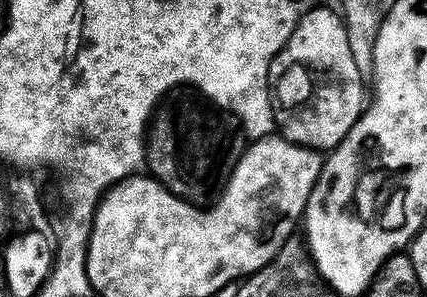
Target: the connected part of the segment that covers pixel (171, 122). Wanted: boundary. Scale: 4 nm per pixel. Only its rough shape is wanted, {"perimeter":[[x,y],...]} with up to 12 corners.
{"perimeter":[[200,92],[147,126],[148,173],[180,198],[218,193],[245,151]]}

